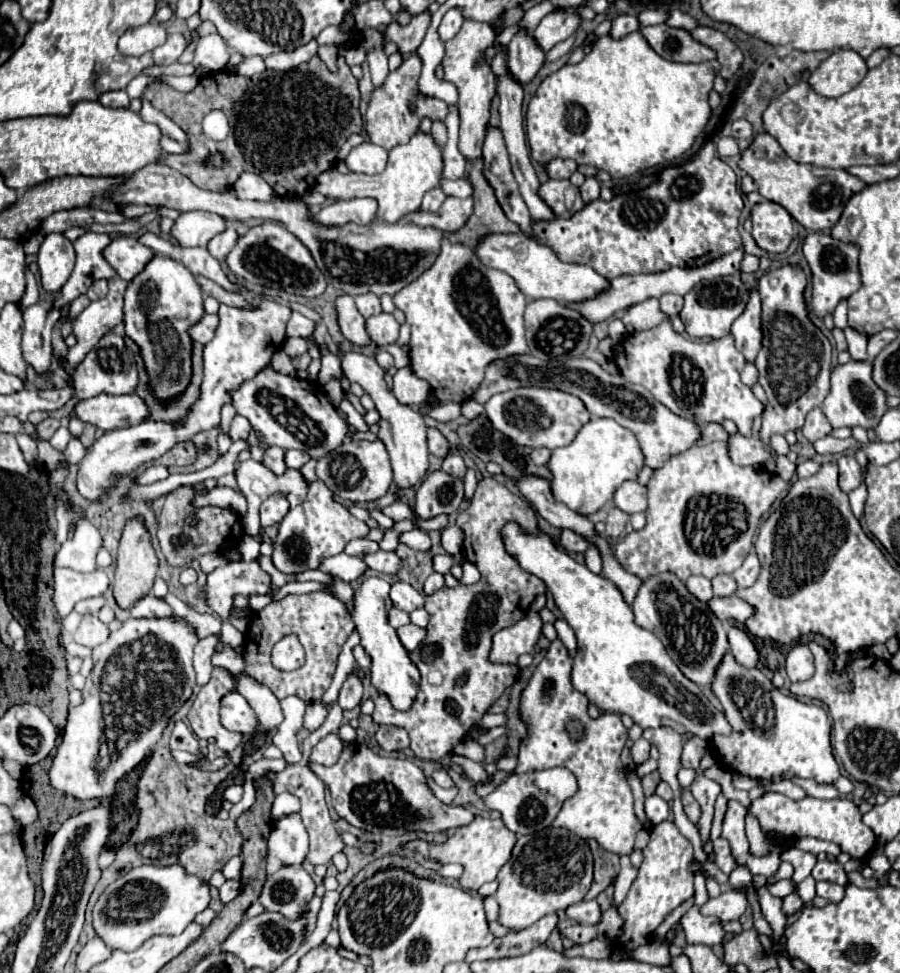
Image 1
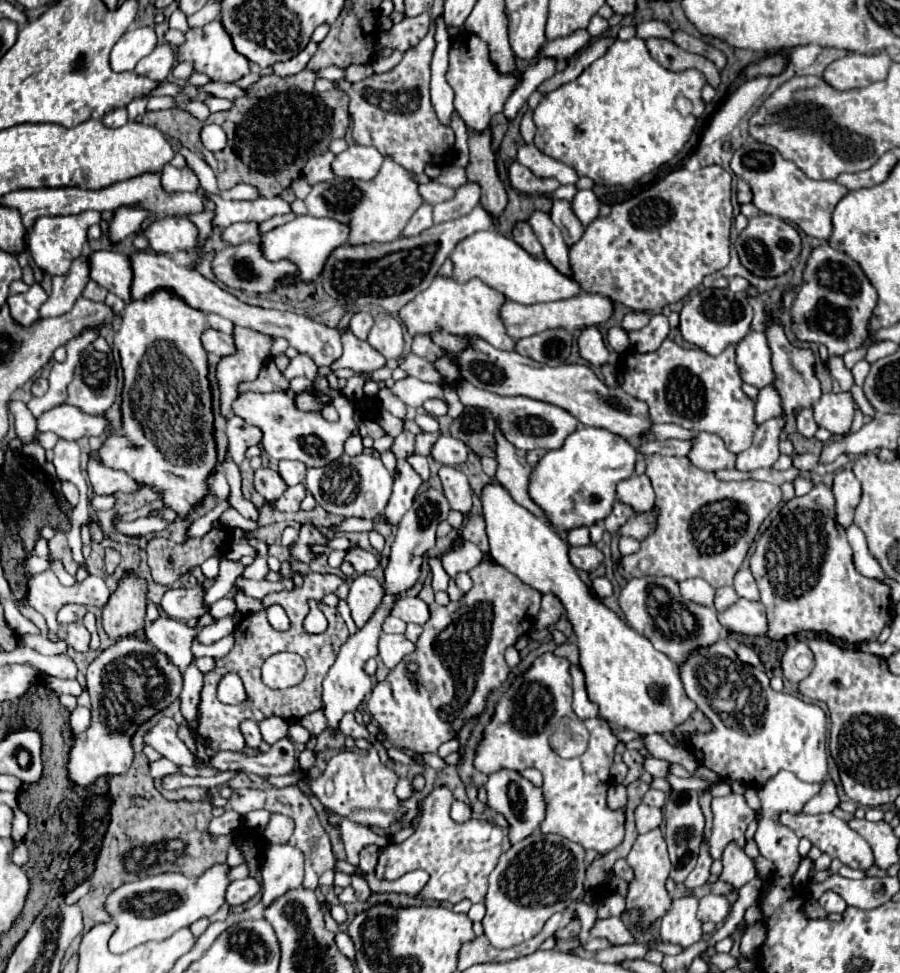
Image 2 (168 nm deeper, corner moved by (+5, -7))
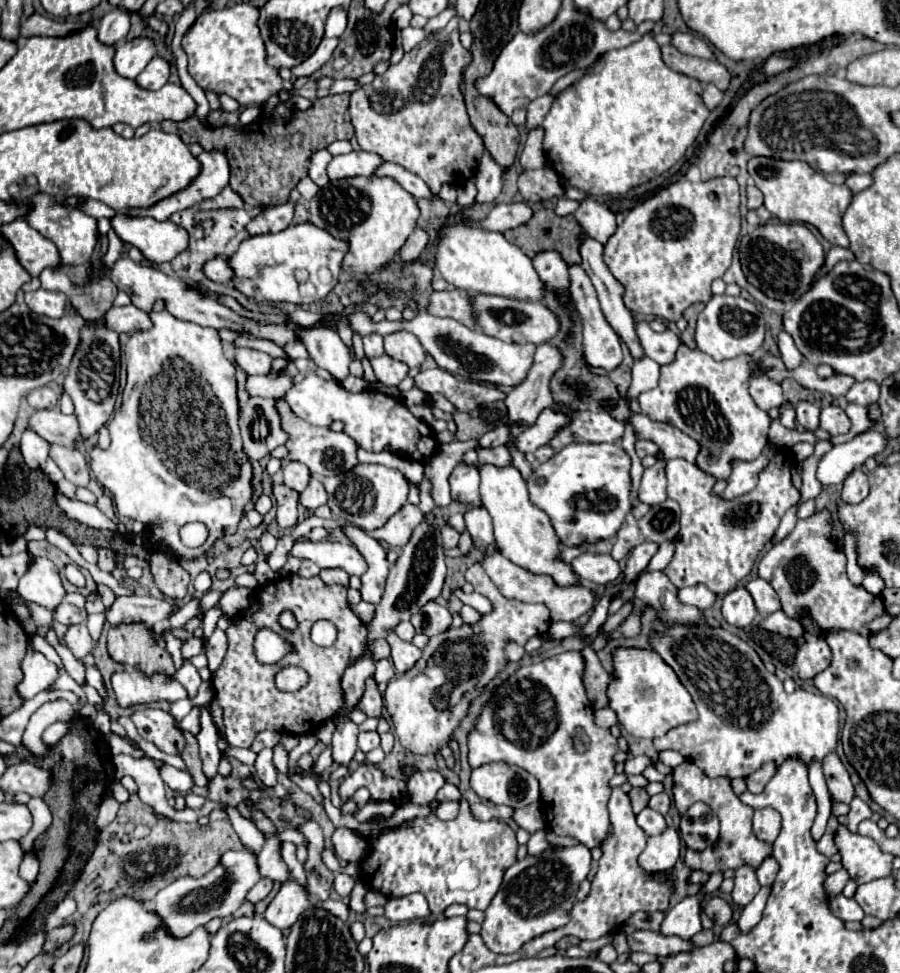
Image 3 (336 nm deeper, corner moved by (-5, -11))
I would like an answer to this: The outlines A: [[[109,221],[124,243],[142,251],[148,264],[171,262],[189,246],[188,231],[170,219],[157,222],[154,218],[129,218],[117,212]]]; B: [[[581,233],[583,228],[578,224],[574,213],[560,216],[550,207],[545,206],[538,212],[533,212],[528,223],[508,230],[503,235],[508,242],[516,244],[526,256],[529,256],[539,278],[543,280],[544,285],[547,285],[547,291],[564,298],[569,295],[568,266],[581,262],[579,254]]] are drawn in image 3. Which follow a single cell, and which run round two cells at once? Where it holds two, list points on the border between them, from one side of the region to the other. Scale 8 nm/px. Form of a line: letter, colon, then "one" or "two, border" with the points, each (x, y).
A: one
B: two, border (530, 258), (537, 251), (550, 248), (554, 249), (568, 265)

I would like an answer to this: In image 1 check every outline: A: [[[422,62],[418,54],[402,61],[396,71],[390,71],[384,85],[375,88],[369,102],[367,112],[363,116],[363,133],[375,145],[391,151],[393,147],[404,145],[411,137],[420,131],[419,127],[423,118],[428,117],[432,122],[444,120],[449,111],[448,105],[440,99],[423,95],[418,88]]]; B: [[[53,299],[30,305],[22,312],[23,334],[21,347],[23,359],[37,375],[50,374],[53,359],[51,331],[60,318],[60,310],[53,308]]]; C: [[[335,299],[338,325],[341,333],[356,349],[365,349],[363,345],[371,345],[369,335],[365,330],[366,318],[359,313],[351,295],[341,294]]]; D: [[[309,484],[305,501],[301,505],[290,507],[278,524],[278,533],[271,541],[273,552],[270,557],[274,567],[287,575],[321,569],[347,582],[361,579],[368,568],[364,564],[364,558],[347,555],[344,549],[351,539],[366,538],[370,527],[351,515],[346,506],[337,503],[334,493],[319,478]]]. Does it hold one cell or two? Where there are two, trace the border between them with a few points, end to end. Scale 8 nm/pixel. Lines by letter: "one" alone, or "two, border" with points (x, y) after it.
A: one
B: one
C: one
D: two, border (343, 552), (338, 552), (325, 558), (320, 563), (320, 568)

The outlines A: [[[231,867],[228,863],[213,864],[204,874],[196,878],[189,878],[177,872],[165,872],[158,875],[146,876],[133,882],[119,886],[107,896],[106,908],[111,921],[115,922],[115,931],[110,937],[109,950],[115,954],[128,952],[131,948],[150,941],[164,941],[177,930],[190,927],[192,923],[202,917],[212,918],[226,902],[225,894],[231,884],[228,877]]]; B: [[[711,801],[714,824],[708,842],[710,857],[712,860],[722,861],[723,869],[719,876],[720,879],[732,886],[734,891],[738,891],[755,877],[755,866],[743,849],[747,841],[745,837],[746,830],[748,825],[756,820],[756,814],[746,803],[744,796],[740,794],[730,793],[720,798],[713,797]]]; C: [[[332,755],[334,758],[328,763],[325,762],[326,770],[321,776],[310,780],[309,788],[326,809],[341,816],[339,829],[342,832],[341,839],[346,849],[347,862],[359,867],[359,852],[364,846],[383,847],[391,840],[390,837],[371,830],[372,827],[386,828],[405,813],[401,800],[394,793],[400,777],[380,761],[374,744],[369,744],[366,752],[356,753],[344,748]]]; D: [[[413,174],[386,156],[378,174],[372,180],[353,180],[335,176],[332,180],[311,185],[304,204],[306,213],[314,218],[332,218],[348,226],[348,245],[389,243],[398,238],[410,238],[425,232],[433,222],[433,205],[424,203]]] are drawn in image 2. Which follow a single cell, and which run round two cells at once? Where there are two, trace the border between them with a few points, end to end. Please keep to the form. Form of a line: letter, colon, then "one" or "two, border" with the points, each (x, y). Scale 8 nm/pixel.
A: one
B: two, border (742, 849), (732, 841), (721, 853), (721, 859)
C: two, border (341, 818), (347, 816), (370, 829)
D: two, border (423, 202), (409, 217), (400, 234), (401, 236)

